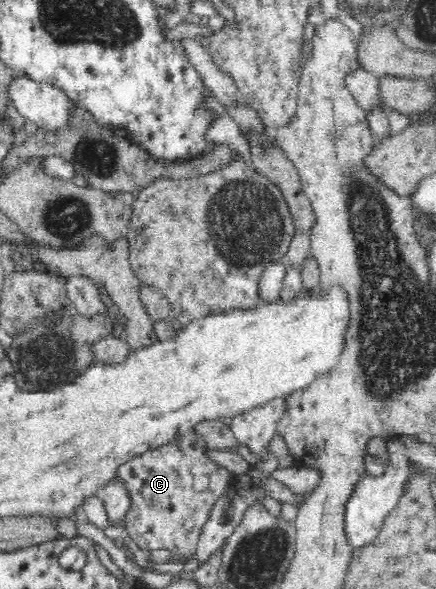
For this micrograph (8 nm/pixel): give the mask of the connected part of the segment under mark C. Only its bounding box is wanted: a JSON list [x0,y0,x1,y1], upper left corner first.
[116,429,239,565]

